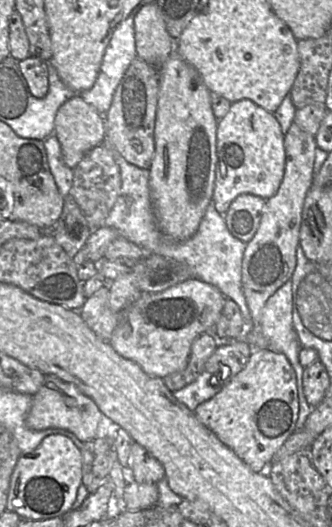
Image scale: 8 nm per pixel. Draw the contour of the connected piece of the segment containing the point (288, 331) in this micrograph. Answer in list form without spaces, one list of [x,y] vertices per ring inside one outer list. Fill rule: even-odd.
[[[288,280],[268,299],[259,323],[259,330],[267,339],[268,349],[283,353],[296,374],[298,392],[303,390],[304,367],[299,362],[302,349],[292,324],[292,280]]]

